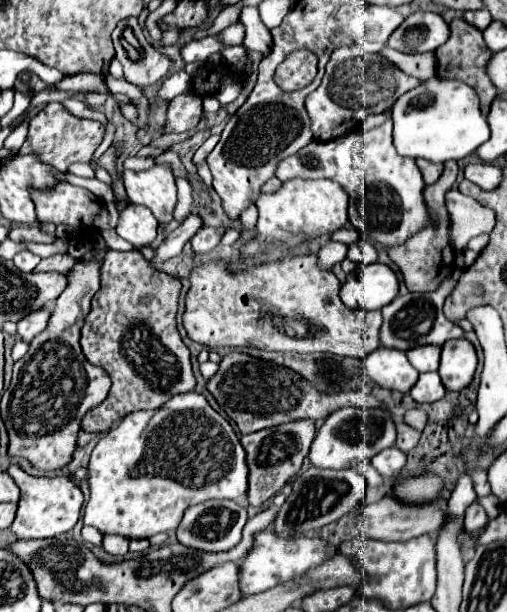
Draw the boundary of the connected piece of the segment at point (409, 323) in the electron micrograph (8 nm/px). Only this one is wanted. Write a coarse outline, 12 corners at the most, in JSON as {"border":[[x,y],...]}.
{"border":[[455,269],[433,293],[383,307],[381,345],[409,351],[463,337],[443,315]]}

